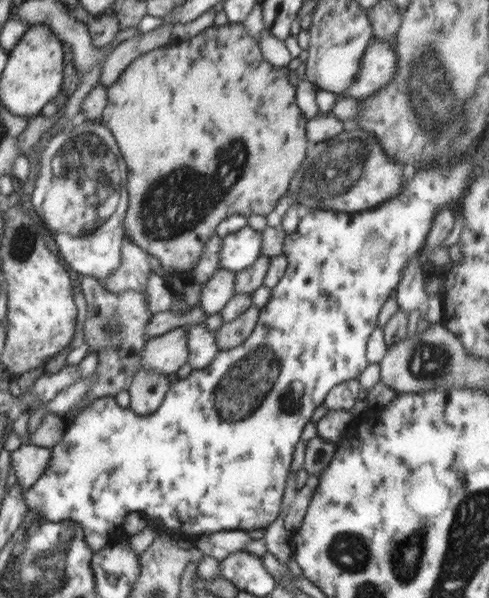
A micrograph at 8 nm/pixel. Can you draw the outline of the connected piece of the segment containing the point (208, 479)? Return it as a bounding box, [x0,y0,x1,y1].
[25,151,473,554]

